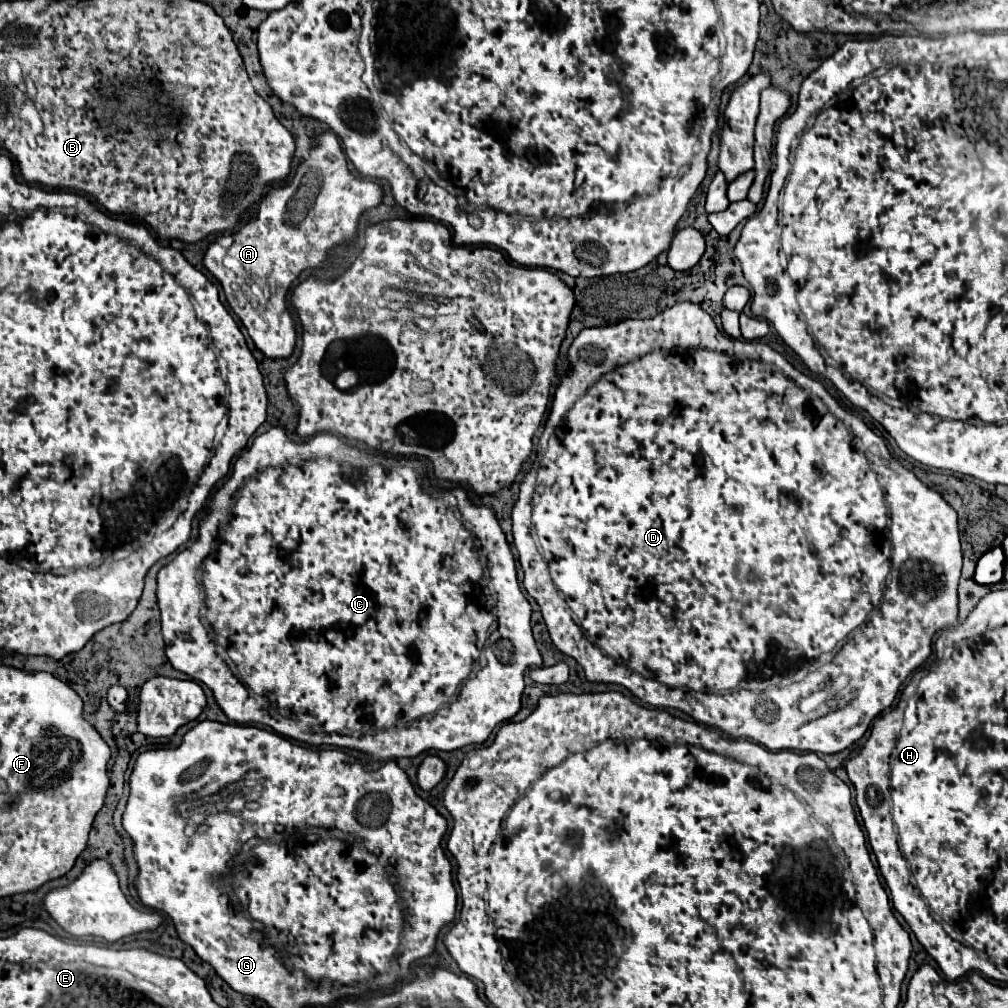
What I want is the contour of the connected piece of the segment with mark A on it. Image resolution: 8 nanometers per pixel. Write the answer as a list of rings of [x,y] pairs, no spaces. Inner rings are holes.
[[[326,132],[318,136],[318,146],[310,152],[308,160],[298,166],[296,176],[288,180],[284,188],[274,188],[260,200],[256,218],[252,222],[248,222],[236,234],[218,236],[218,240],[208,246],[204,266],[220,280],[228,306],[242,320],[256,348],[262,350],[266,358],[286,358],[294,350],[296,328],[286,308],[286,294],[292,280],[296,280],[302,270],[324,264],[326,254],[332,246],[352,240],[356,236],[360,214],[380,204],[380,198],[382,188],[376,182],[354,178],[350,174],[338,138],[332,132]]]

